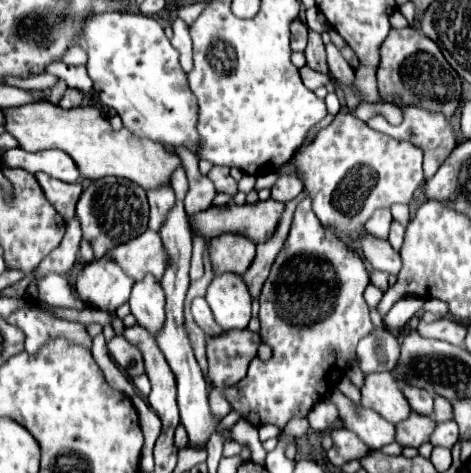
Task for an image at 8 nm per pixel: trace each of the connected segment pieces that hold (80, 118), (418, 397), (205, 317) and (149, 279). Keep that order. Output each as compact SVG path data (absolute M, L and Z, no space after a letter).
M34 102L16 108L6 108L4 128L26 152L38 152L48 148L64 150L78 166L78 172L86 180L100 180L104 176L126 178L140 184L144 190L154 190L170 184L172 172L182 164L176 152L168 152L162 144L152 140L140 140L128 128L114 130L106 116L96 106L76 106L64 110L52 102Z
M406 384L402 388L402 392L404 392L404 396L406 396L406 400L408 400L408 404L414 412L420 412L420 414L426 414L426 416L430 416L434 412L432 396L424 388L414 388L414 386Z
M194 298L192 302L192 316L196 320L196 324L208 334L208 336L220 336L224 334L224 330L216 324L212 312L210 312L210 306L204 298Z
M144 276L132 286L130 294L130 310L136 316L138 324L148 328L148 332L156 332L164 322L164 290L154 276Z

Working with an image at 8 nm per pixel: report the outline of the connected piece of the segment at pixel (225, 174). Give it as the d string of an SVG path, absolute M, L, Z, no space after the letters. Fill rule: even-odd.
M214 166L214 168L208 172L208 178L214 182L214 186L216 186L218 192L226 192L226 194L230 194L232 198L236 196L238 184L236 184L236 180L230 176L230 170L228 170L226 166Z

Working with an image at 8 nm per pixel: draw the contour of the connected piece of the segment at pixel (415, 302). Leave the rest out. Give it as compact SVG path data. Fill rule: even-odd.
M406 296L406 298L398 300L394 304L394 308L384 316L384 324L392 330L402 328L410 318L422 314L422 304L424 304L424 300L418 298L418 296L412 296L412 298Z

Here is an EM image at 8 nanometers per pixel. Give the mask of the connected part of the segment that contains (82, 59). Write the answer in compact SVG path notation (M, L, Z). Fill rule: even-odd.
M84 44L72 46L72 48L66 52L66 56L64 56L64 62L66 62L66 64L74 64L74 66L86 64L86 60L88 60L88 54L86 54L86 46L84 46Z

